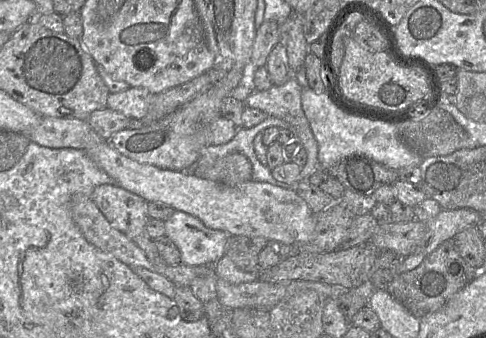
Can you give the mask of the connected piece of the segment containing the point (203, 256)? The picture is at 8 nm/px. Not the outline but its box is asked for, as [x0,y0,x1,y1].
[165,211,229,266]

